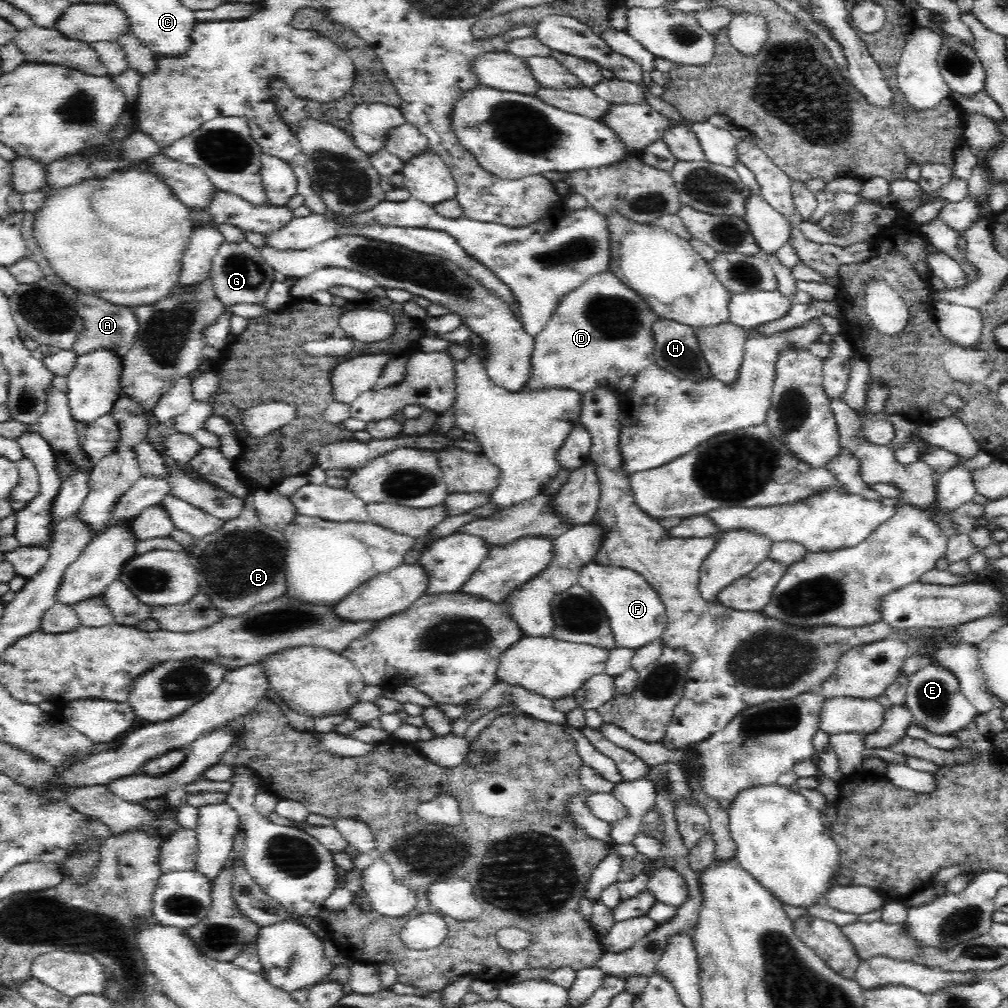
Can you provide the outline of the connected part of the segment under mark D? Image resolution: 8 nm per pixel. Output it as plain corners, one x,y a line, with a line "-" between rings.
614,273
588,278
558,306
548,325
534,336
530,378
522,389
565,388
583,395
597,388
614,388
623,376
635,375
655,362
653,327
660,317

